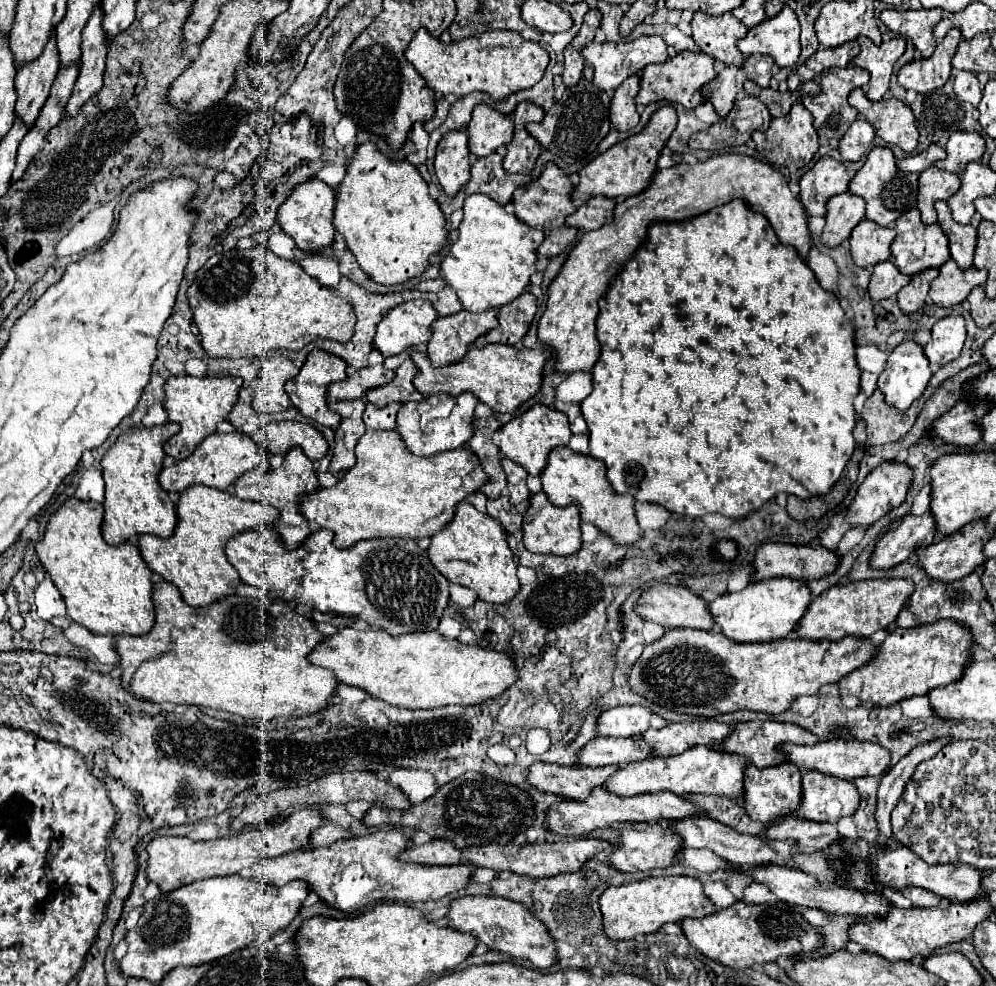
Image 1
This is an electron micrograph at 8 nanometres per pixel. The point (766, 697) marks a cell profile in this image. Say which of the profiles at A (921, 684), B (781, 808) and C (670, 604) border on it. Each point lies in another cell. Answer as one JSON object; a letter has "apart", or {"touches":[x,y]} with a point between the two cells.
{"A":{"touches":[858,666]},"B":"apart","C":{"touches":[688,627]}}

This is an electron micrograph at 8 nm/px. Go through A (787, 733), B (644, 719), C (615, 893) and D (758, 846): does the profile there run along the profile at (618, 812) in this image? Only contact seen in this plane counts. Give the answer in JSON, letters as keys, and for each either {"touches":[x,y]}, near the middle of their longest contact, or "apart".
{"A":"apart","B":"apart","C":"apart","D":{"touches":[683,819]}}

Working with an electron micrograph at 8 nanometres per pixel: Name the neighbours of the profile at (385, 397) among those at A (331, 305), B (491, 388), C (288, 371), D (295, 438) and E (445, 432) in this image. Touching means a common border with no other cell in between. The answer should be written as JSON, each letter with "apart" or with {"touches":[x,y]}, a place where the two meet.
{"A":"apart","B":{"touches":[414,377]},"C":"apart","D":"apart","E":{"touches":[412,400]}}

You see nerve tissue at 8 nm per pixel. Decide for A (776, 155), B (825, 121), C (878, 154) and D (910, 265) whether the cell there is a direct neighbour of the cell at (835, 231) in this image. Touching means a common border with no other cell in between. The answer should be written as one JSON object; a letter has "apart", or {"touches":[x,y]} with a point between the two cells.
{"A":"apart","B":"apart","C":{"touches":[861,198]},"D":"apart"}

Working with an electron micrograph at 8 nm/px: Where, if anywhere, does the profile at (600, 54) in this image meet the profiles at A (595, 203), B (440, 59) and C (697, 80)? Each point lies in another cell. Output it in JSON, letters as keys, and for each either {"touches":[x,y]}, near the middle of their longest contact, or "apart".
{"A":"apart","B":"apart","C":{"touches":[654,63]}}

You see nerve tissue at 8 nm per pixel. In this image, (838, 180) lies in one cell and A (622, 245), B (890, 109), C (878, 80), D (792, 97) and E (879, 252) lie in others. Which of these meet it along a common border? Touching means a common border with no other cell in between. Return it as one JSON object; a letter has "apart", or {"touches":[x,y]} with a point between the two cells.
{"A":{"touches":[803,205]},"B":"apart","C":"apart","D":"apart","E":"apart"}

